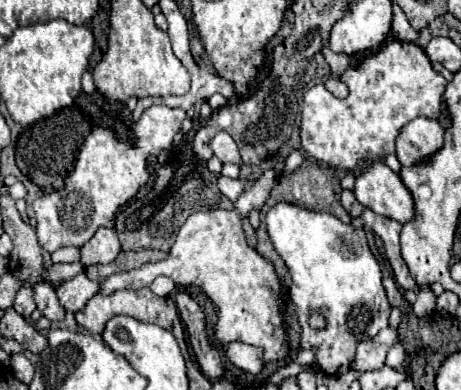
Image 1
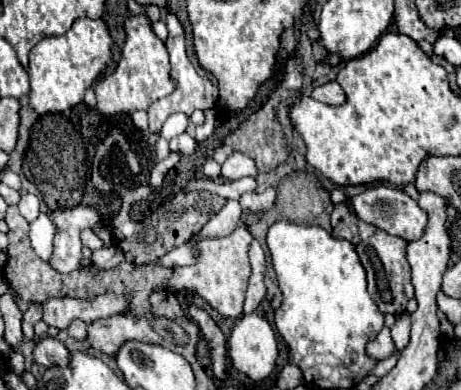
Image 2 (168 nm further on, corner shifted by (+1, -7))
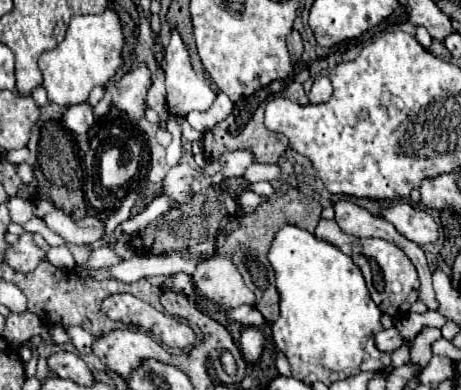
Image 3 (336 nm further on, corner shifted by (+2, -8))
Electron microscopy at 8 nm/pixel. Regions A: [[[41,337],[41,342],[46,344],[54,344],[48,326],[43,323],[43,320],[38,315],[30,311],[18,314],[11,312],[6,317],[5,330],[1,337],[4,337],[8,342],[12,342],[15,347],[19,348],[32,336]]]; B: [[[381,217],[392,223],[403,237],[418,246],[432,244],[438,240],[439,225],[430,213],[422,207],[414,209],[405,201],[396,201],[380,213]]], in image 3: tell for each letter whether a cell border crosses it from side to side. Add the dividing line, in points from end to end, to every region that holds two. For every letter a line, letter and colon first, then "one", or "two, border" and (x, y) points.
A: one
B: one

